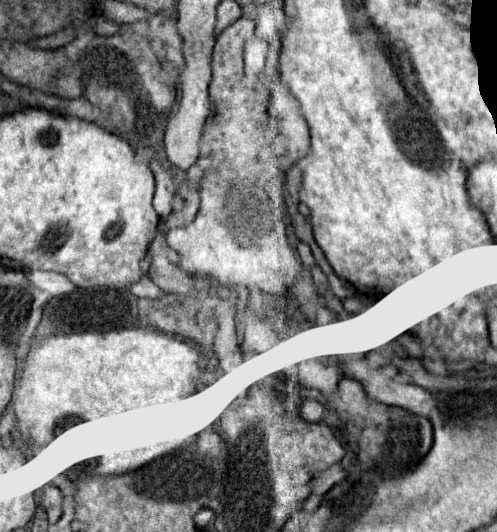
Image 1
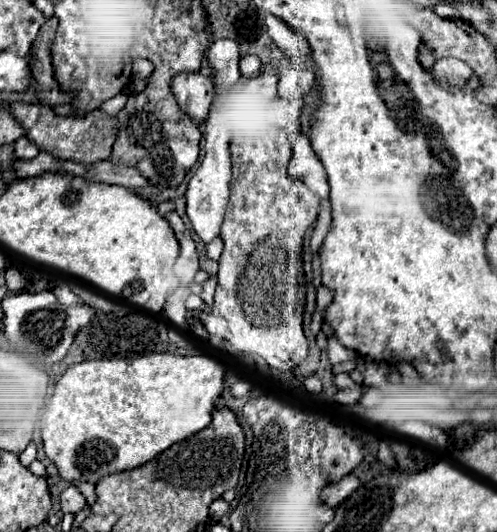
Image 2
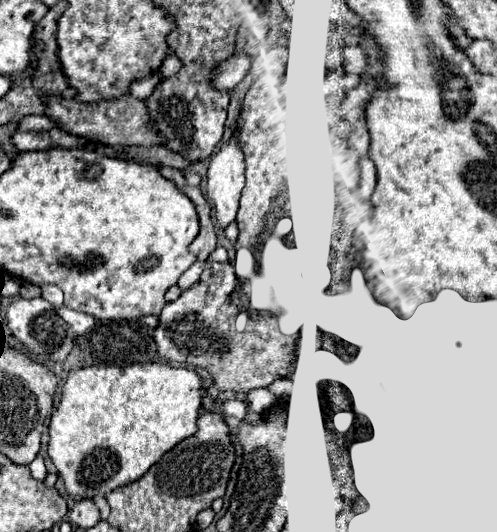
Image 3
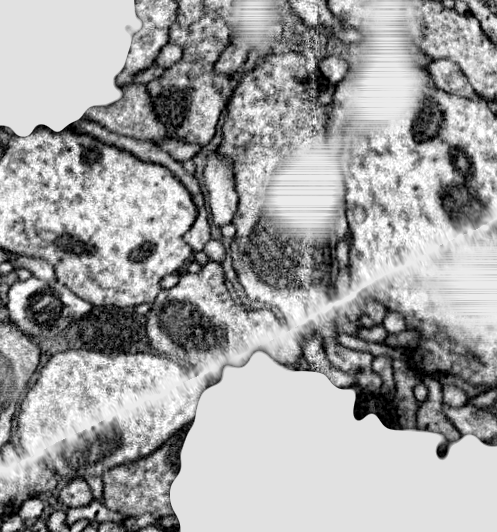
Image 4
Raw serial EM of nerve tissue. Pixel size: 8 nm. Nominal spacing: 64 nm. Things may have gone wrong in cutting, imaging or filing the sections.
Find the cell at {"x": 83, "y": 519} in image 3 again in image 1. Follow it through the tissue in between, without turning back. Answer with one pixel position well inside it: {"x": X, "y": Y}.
{"x": 54, "y": 496}

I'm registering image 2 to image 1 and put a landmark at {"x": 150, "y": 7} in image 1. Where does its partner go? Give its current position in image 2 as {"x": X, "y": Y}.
{"x": 175, "y": 63}

